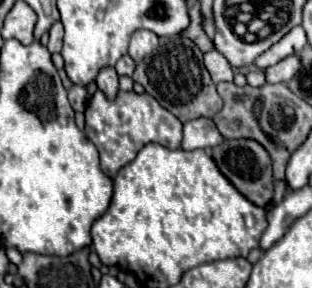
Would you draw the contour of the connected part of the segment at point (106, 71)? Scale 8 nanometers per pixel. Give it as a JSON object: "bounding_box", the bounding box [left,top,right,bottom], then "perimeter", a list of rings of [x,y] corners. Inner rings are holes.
{"bounding_box":[96,68,118,98],"perimeter":[[[102,68],[98,72],[98,76],[96,76],[96,84],[108,98],[114,98],[116,90],[118,90],[118,74],[116,74],[116,70],[114,68]]]}

